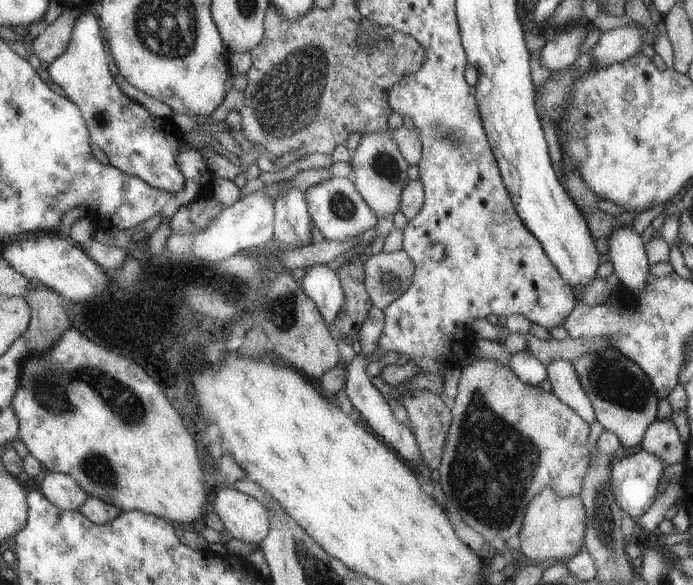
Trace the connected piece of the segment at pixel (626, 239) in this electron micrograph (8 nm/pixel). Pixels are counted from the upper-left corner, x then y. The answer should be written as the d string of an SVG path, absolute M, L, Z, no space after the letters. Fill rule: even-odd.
M622 225L606 239L608 260L612 261L620 284L631 291L643 291L650 274L650 263L640 235L632 225Z

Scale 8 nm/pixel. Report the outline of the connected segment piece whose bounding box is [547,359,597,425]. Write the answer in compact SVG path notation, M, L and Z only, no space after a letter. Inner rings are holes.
M557 360L547 366L548 379L554 393L564 404L577 412L589 425L597 418L591 398L584 392L573 364L569 360Z

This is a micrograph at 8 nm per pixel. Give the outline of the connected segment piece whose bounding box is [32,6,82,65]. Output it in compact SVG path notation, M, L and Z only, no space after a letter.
M65 6L63 14L33 41L33 52L42 62L48 62L51 65L66 52L76 19L81 12L80 7Z

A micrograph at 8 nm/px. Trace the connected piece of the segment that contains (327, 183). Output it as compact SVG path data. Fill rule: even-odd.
M330 177L310 186L305 190L305 199L315 227L320 230L325 239L347 241L377 225L377 213L361 192L358 192L356 184L349 177Z

